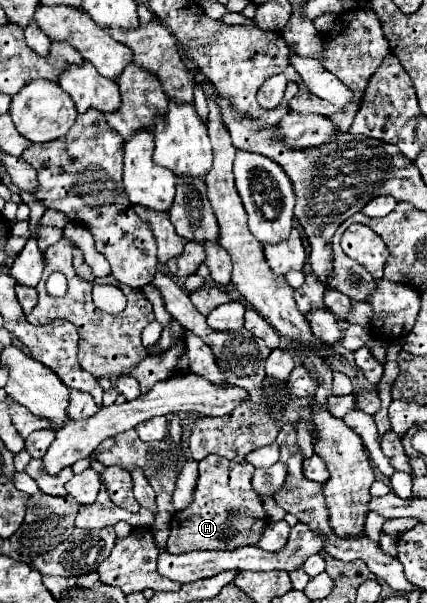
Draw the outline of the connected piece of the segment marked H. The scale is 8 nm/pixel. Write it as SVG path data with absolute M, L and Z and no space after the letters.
M207 455L199 461L199 483L195 487L193 503L173 515L167 551L235 551L245 545L257 545L269 519L265 517L265 511L255 513L257 509L263 509L263 501L251 487L253 471L255 467L251 467L251 463L227 461L221 455Z

